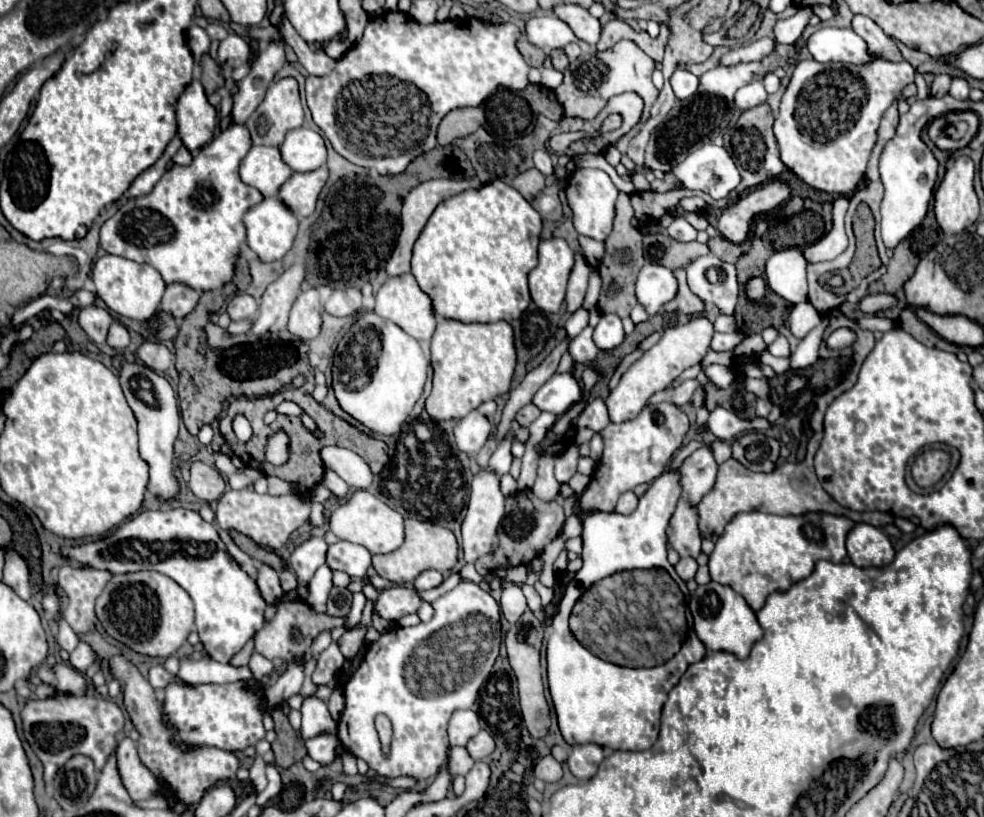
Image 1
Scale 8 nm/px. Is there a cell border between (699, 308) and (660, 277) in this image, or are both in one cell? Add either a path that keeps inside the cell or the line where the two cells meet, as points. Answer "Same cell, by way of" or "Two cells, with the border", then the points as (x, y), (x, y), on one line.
Two cells, with the border (663, 312), (665, 304), (673, 300), (673, 298), (675, 298), (675, 296), (677, 296), (678, 294), (678, 280), (675, 276), (674, 269)

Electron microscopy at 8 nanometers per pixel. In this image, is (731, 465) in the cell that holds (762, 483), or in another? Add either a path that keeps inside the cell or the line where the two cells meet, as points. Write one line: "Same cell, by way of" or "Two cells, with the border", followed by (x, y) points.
Same cell, by way of (740, 482)

